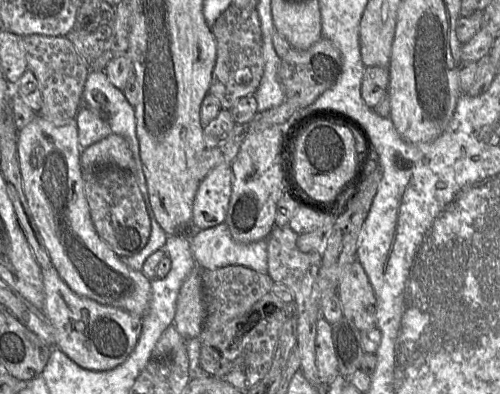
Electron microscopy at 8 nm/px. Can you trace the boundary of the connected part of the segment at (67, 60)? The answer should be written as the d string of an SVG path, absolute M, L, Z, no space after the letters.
M28 35L23 37L27 69L35 75L42 93L43 104L37 113L56 125L64 125L76 118L84 85L90 73L86 60L66 37Z

